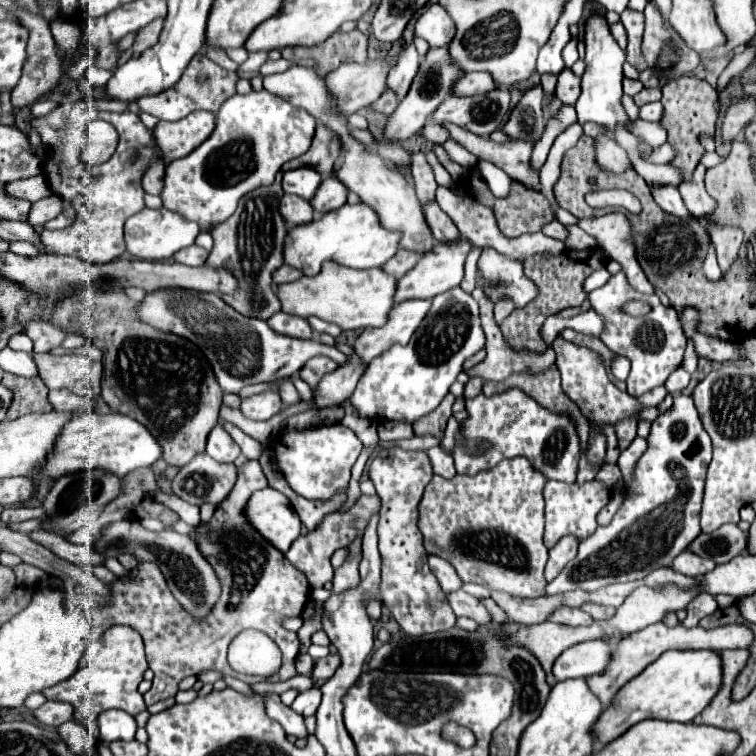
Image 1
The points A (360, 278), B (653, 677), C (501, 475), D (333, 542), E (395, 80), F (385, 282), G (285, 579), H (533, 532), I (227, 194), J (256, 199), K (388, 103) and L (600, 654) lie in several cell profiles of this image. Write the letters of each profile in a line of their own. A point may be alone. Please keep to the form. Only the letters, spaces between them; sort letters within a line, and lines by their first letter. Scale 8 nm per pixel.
A F
B
C H
D
E
G
I
J
K
L

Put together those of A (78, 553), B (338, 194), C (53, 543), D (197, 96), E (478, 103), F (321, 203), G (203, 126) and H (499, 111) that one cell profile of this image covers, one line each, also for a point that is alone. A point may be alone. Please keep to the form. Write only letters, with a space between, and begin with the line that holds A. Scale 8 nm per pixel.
A C
B F
D
E H
G

